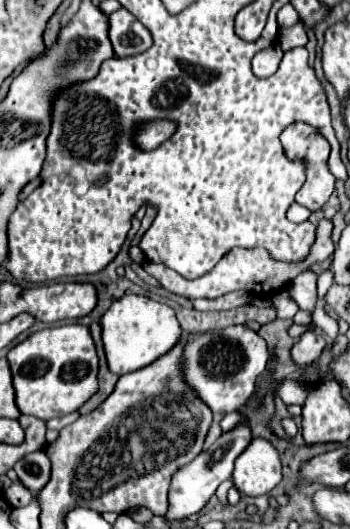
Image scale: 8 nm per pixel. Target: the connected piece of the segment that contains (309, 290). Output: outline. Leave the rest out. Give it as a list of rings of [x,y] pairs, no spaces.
[[[304,270],[288,286],[288,292],[296,300],[300,310],[304,310],[308,314],[312,314],[316,310],[316,282],[318,282],[318,274],[314,270],[308,270],[308,272]]]

